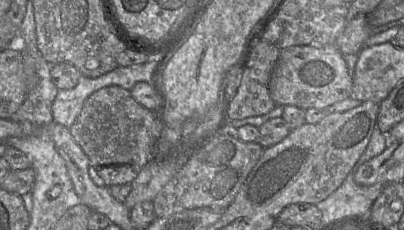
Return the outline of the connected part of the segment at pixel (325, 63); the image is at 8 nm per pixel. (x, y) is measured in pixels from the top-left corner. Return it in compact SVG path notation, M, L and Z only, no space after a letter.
M335 44L296 45L280 50L268 88L276 105L295 105L302 109L324 108L351 97L353 78L343 54Z

